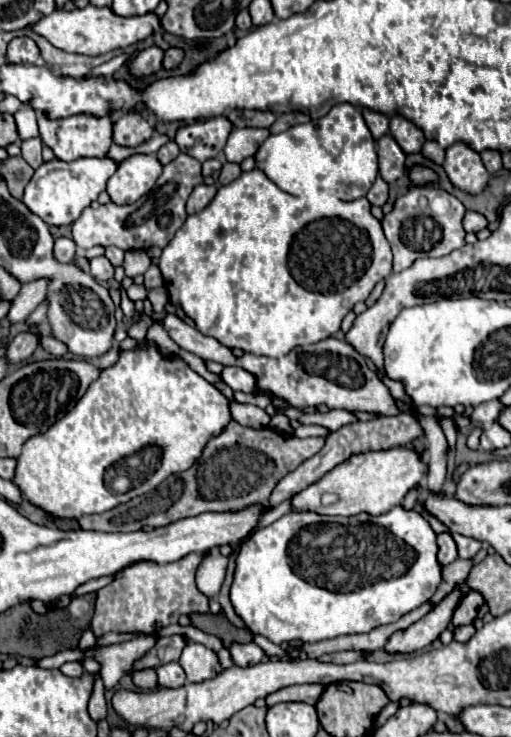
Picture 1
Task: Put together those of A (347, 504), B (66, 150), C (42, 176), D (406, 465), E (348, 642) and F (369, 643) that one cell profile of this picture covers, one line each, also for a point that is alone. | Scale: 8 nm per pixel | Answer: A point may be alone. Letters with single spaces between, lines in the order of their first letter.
A D
B
C
E F

